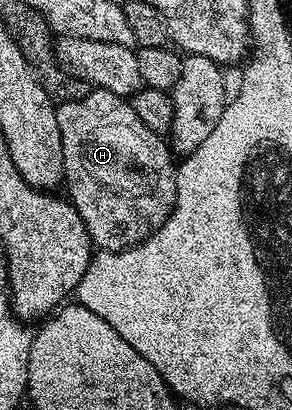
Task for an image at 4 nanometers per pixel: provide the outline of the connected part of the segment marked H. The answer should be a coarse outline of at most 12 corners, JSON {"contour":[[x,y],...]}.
{"contour":[[126,98],[60,102],[63,189],[94,246],[168,219],[166,138]]}

